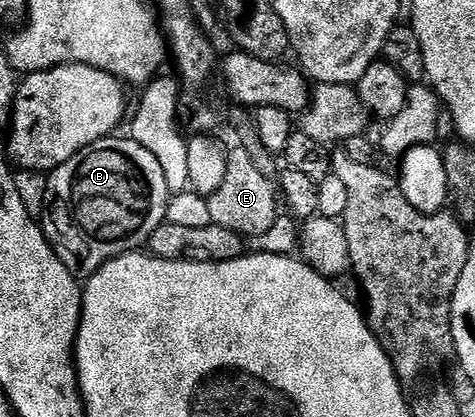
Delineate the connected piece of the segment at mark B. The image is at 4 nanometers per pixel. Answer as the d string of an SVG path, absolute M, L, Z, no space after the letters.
M131 137L118 138L98 139L92 145L80 149L80 153L64 161L64 165L48 175L40 226L46 240L50 242L50 248L75 277L95 275L110 259L115 259L118 255L128 255L149 244L150 234L166 222L166 206L171 191L160 162Z

